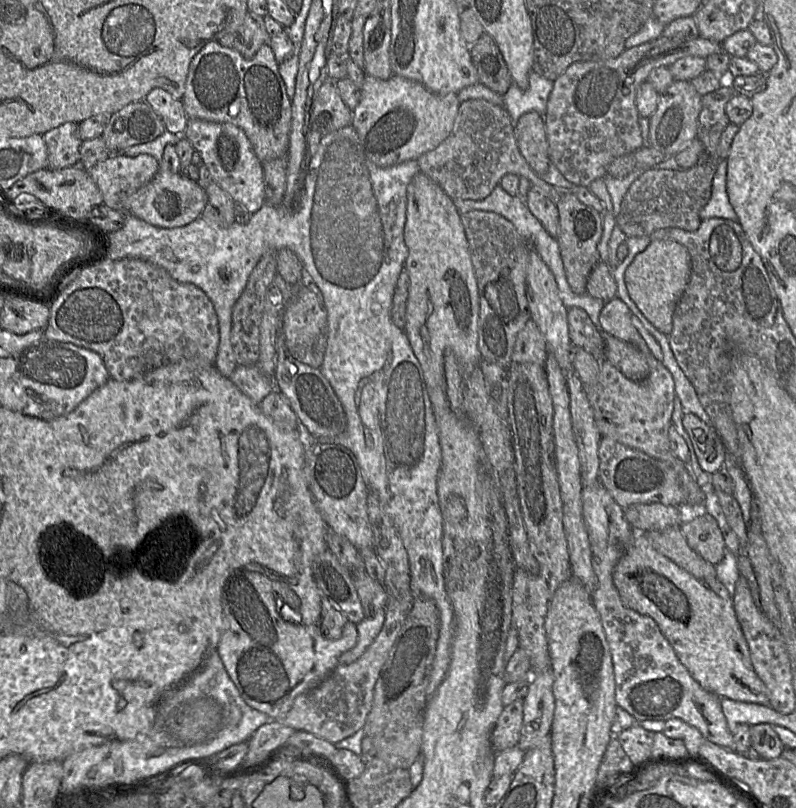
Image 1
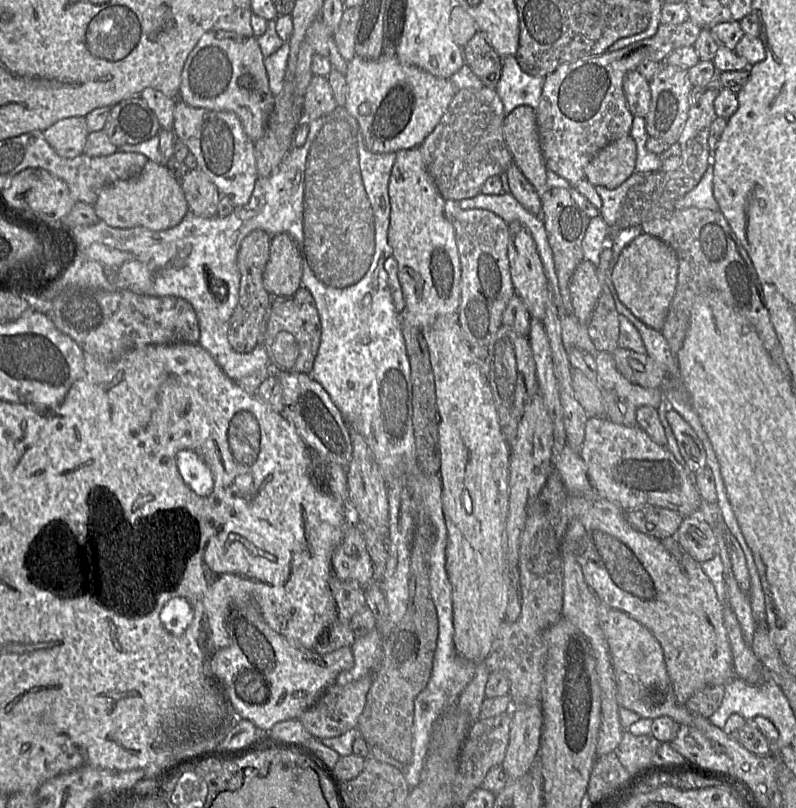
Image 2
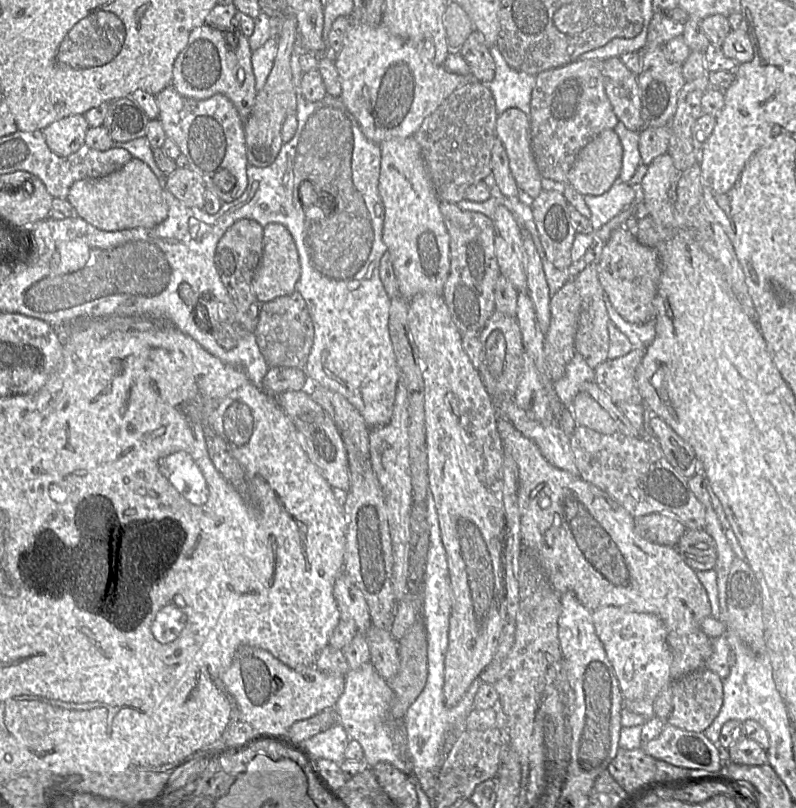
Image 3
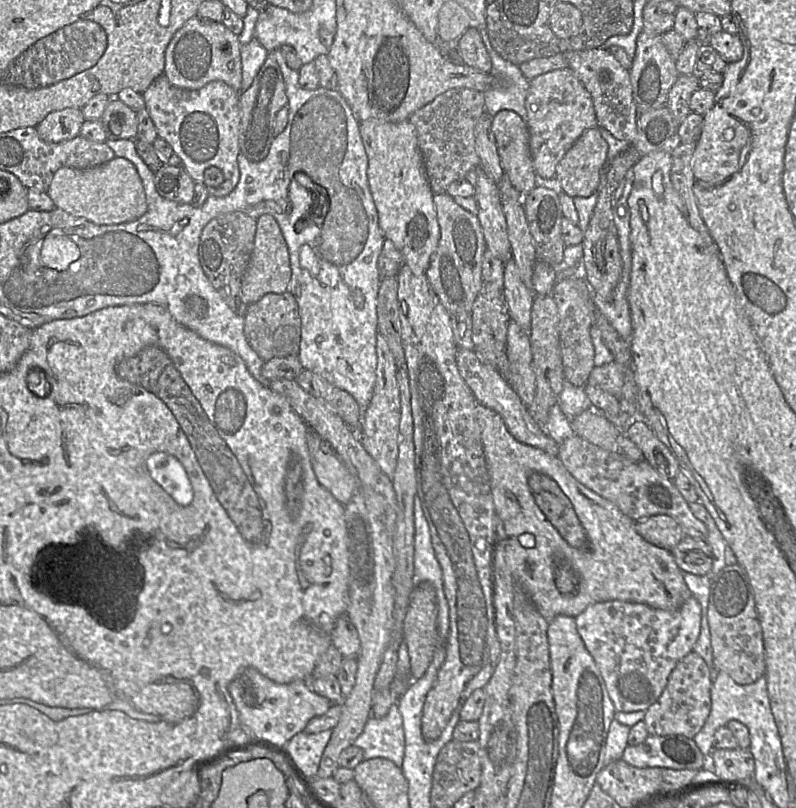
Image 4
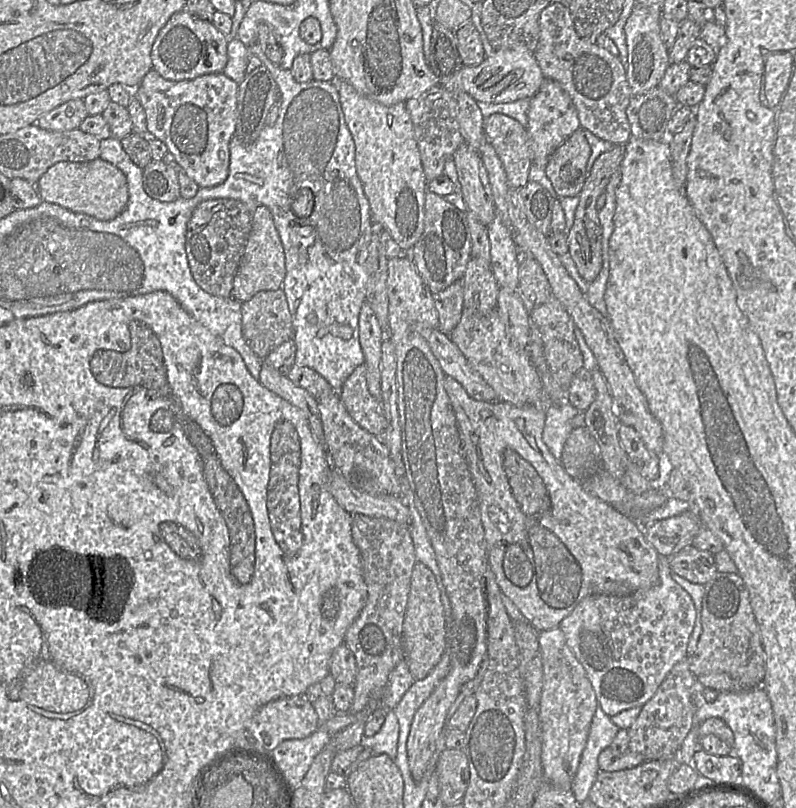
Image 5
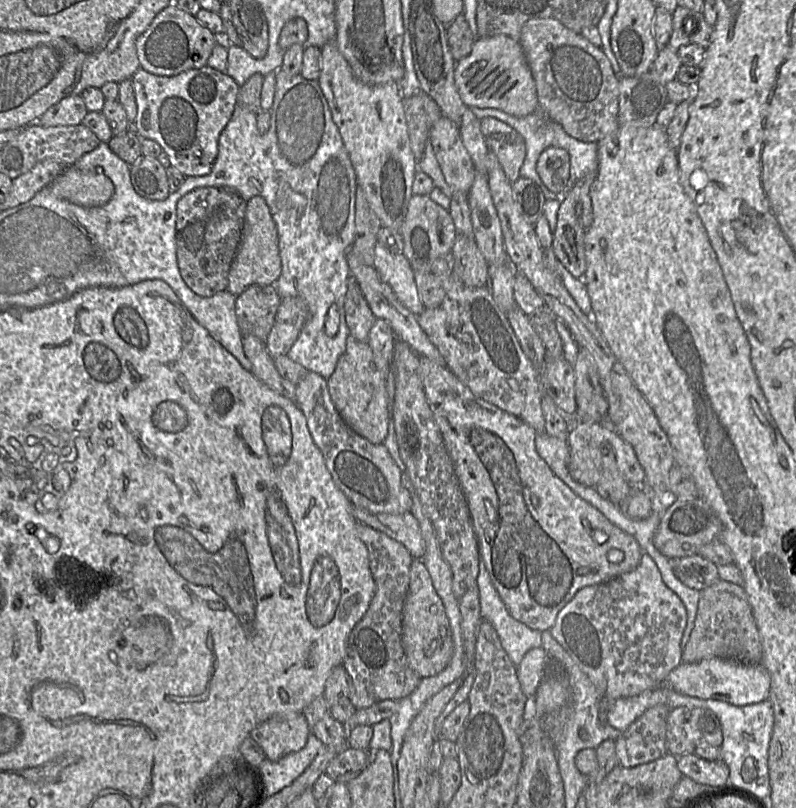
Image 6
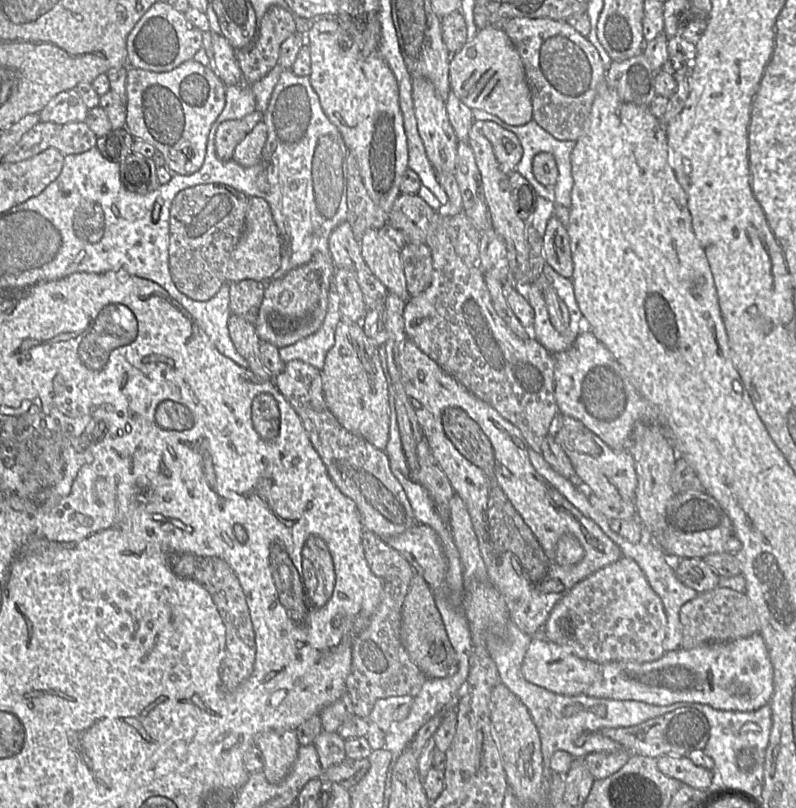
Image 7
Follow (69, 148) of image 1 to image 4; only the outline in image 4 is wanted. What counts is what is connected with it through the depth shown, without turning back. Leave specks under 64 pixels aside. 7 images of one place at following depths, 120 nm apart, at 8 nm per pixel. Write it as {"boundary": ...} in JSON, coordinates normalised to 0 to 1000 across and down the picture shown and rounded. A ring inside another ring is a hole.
{"boundary":[[[82,134],[62,140],[45,160],[55,175],[74,177],[101,167],[107,149],[103,135]]]}

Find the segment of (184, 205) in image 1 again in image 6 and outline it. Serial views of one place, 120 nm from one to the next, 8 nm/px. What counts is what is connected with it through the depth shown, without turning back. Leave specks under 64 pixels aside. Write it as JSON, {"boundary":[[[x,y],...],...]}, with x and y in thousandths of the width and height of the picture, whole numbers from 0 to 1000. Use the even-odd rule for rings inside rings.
{"boundary":[[[83,207],[62,229],[73,245],[104,256],[122,256],[138,249],[144,231],[131,214],[102,212]]]}

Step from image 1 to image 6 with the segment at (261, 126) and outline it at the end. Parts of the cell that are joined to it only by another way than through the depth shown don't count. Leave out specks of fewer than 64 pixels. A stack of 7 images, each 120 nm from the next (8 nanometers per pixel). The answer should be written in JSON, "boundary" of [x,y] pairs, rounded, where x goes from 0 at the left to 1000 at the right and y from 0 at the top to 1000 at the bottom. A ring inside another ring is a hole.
{"boundary":[[[220,4],[201,14],[170,53],[176,84],[198,94],[221,94],[239,85],[260,82],[271,56],[270,42]]]}

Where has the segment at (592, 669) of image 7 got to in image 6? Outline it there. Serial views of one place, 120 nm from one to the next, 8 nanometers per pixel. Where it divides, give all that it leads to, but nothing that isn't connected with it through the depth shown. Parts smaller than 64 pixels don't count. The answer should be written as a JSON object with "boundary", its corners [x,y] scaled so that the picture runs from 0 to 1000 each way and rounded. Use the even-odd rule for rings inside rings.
{"boundary":[[[680,801],[666,803],[656,814],[649,830],[657,859],[671,864],[680,843],[687,835],[688,808]],[[892,814],[876,821],[856,819],[840,833],[835,848],[854,859],[868,863],[937,874],[966,865],[969,840],[966,832],[957,822],[940,823],[908,814]]]}

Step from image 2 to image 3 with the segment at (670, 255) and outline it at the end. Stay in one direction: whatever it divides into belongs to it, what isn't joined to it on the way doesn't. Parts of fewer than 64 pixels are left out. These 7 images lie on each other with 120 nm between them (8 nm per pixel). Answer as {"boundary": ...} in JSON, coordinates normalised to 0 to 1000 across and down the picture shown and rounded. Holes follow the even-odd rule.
{"boundary":[[[779,281],[769,287],[749,327],[753,348],[775,386],[795,400],[810,400],[819,396],[830,339],[828,313],[807,302],[786,281]]]}

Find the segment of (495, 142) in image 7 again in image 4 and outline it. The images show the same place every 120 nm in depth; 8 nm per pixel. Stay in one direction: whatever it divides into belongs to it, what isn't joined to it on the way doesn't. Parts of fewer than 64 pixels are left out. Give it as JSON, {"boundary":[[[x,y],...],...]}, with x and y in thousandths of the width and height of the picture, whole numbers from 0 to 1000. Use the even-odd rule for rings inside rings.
{"boundary":[[[628,136],[618,144],[617,161],[634,218],[655,243],[661,241],[675,230],[661,150],[647,137]]]}

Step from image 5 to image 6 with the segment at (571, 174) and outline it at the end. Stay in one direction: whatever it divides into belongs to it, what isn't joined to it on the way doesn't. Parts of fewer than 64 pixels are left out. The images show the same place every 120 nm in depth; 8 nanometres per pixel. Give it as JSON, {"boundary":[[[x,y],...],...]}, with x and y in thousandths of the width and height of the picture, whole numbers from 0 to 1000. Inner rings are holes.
{"boundary":[[[688,182],[677,193],[675,214],[696,239],[709,238],[716,229],[716,192],[702,182]]]}

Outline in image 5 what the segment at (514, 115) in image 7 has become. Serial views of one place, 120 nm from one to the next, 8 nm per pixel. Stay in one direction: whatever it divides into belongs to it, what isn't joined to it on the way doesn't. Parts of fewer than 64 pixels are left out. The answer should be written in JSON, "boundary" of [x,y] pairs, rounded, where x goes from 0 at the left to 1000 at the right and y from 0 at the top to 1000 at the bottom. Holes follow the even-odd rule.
{"boundary":[[[662,59],[622,62],[598,82],[582,82],[577,88],[582,111],[598,126],[638,127],[668,121],[677,111],[683,94],[668,63]]]}

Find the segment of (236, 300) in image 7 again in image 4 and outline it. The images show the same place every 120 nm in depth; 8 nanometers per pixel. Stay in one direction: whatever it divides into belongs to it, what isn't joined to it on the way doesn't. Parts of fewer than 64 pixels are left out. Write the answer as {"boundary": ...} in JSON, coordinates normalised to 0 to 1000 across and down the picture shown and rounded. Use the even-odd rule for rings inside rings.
{"boundary":[[[362,360],[335,363],[312,377],[307,391],[307,413],[317,432],[332,447],[374,441],[378,422],[378,394],[371,368]]]}

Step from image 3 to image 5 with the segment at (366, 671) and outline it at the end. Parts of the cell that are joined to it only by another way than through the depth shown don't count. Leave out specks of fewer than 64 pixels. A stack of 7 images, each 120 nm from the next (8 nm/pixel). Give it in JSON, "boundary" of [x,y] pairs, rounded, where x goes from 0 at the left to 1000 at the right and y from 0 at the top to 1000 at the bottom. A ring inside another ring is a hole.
{"boundary":[[[492,879],[486,880],[477,903],[469,911],[455,911],[452,922],[466,927],[467,936],[486,933],[494,941],[499,934],[501,895]]]}

